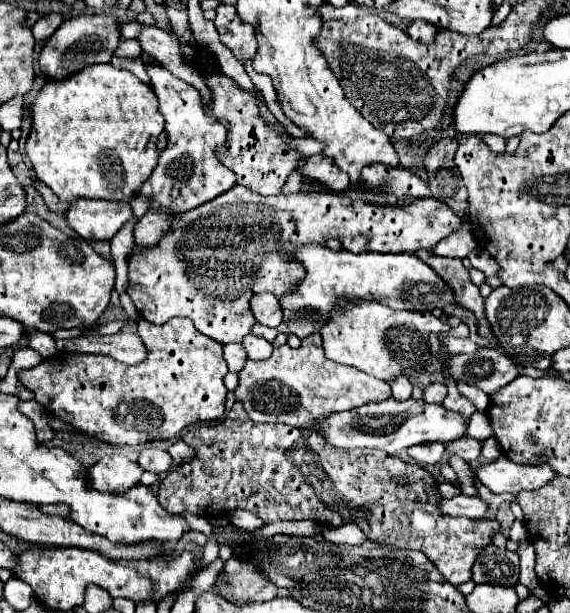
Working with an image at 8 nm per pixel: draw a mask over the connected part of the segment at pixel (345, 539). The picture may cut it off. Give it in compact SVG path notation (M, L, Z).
M346 523L342 527L322 527L322 537L334 545L360 545L366 541L366 535L356 523Z

